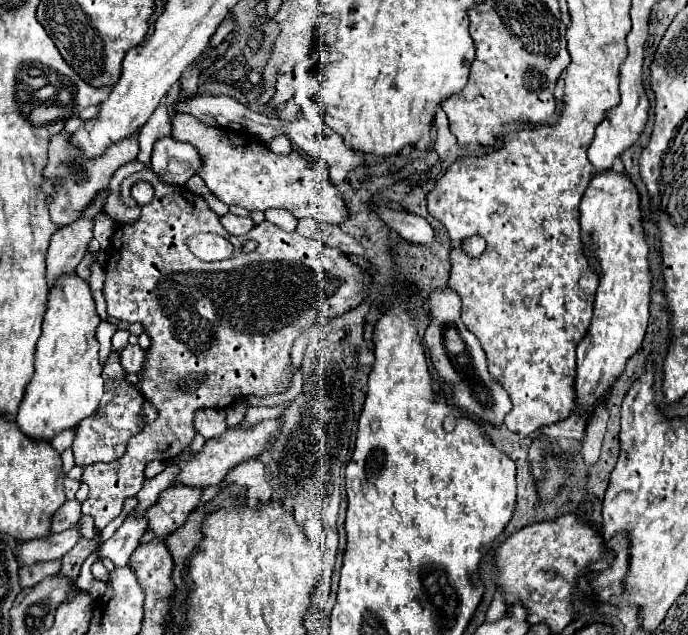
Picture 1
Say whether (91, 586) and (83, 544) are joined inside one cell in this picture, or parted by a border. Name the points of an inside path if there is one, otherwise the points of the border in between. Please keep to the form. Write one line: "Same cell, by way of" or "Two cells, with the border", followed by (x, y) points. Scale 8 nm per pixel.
Two cells, with the border (73, 584), (79, 578), (81, 566), (99, 544)

